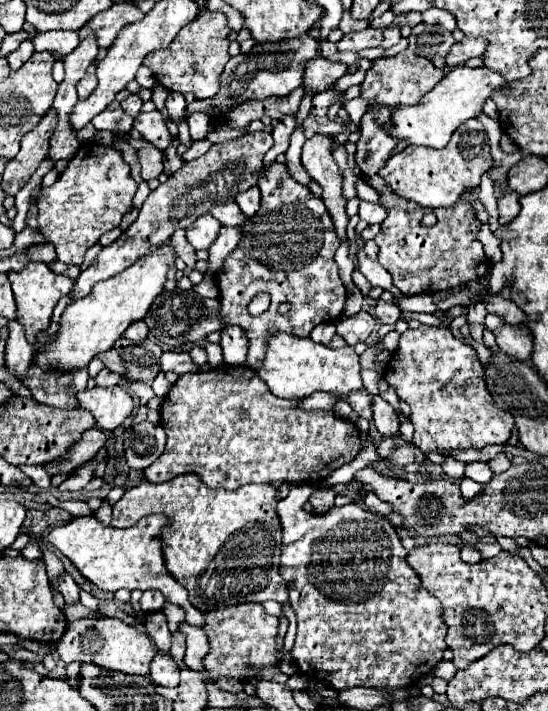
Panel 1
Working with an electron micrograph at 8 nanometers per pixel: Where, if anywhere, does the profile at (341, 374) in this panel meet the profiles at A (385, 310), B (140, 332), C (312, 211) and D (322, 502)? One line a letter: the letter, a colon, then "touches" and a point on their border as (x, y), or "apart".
A: apart
B: apart
C: touches (272, 334)
D: apart

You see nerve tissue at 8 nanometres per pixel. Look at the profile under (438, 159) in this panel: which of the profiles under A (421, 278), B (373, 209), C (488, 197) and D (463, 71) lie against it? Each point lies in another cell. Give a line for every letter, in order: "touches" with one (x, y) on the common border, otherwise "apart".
A: touches (427, 206)
B: apart
C: touches (481, 176)
D: touches (447, 142)

